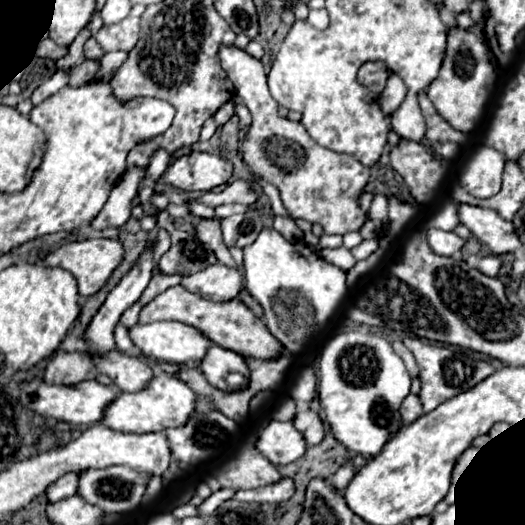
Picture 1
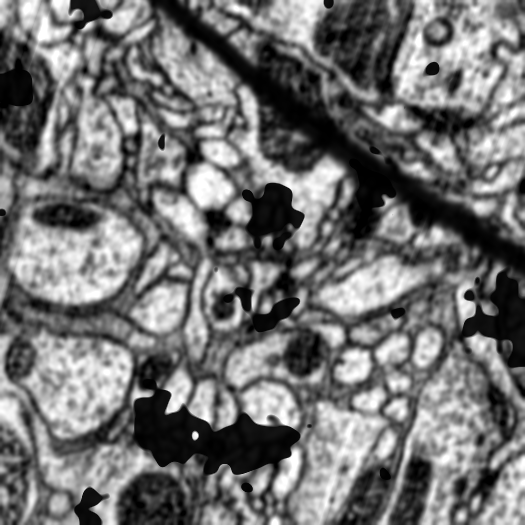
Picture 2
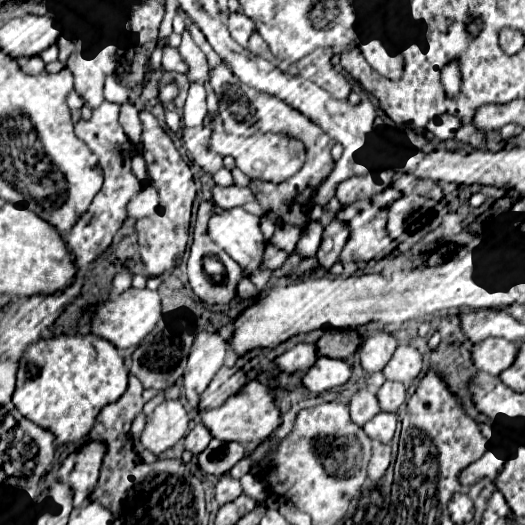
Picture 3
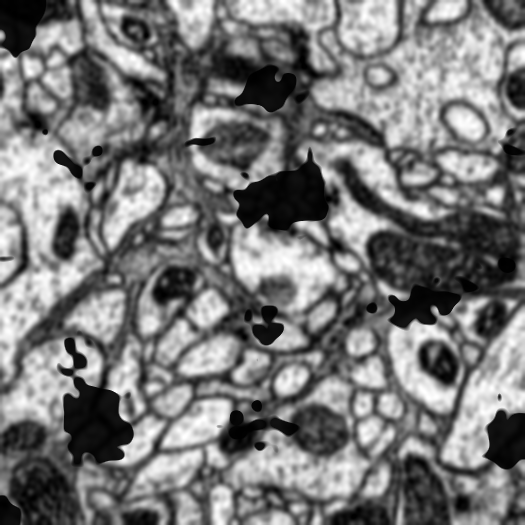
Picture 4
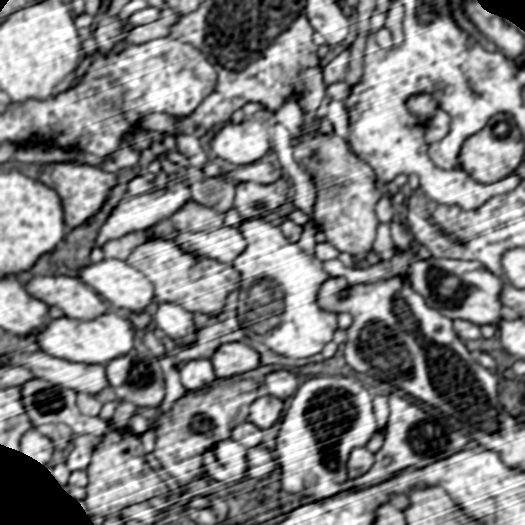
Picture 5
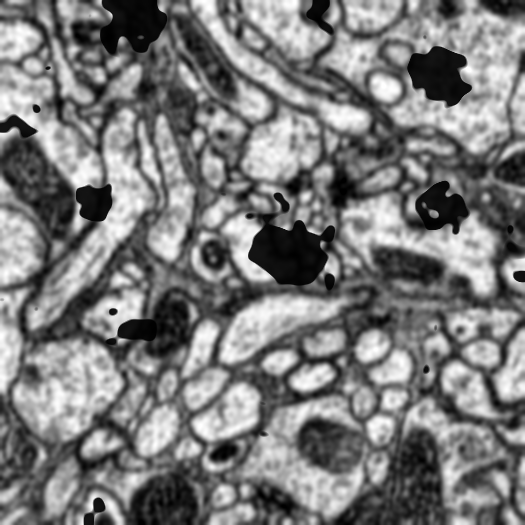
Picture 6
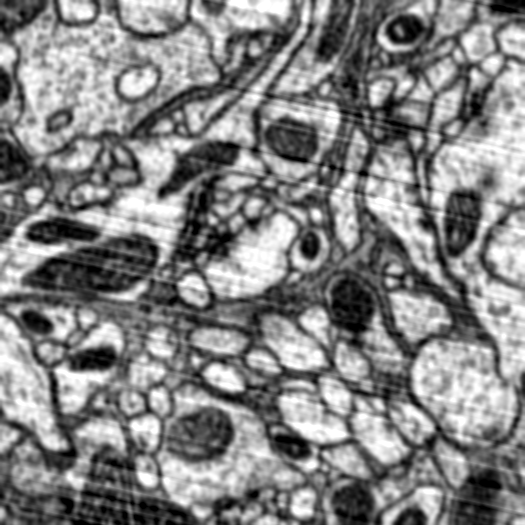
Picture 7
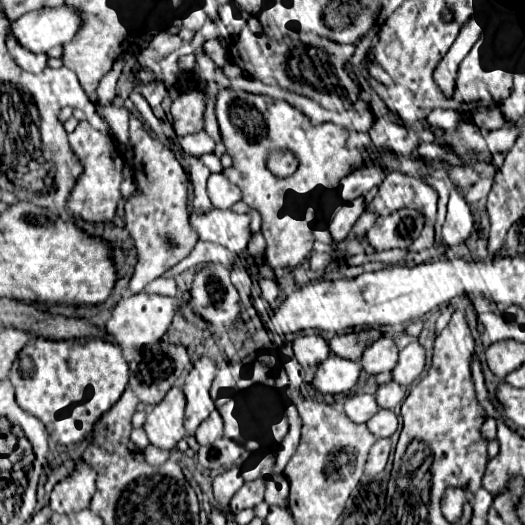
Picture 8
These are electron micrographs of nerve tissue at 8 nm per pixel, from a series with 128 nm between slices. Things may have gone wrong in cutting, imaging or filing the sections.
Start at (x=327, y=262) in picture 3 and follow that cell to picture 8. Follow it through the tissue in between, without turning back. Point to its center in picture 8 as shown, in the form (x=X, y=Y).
(x=349, y=214)

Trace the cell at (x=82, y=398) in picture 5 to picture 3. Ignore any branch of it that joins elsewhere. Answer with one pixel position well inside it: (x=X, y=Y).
(x=227, y=489)

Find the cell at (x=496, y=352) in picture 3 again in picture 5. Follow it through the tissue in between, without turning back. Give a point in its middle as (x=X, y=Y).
(x=361, y=461)

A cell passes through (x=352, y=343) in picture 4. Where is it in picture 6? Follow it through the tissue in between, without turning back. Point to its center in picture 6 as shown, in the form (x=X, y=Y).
(x=373, y=345)

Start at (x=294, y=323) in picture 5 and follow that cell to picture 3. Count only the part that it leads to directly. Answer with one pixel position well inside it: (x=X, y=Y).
(x=238, y=233)

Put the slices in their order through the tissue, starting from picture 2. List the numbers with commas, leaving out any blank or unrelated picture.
2, 8, 3, 6, 7, 4, 1, 5

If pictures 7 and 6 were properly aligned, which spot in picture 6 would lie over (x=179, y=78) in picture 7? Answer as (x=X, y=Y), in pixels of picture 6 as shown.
(x=345, y=78)

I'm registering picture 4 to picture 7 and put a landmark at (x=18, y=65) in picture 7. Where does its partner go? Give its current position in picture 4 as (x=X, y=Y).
(x=506, y=65)

